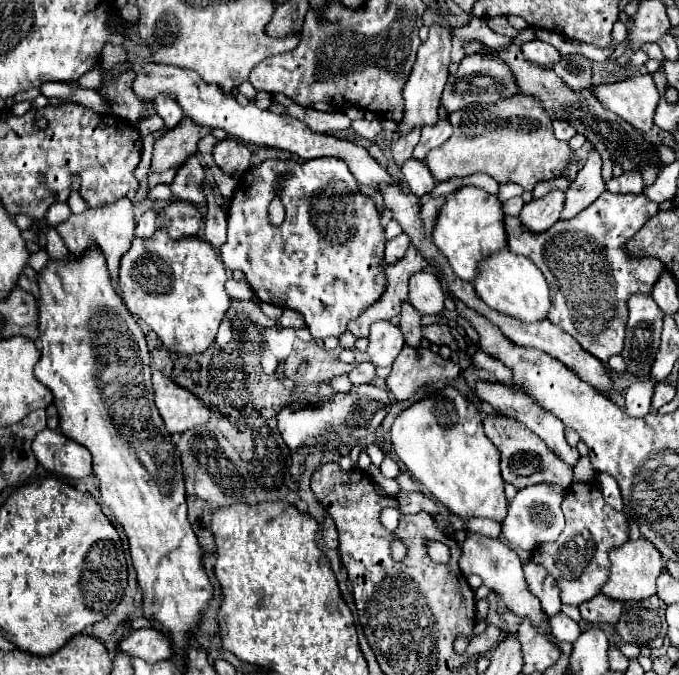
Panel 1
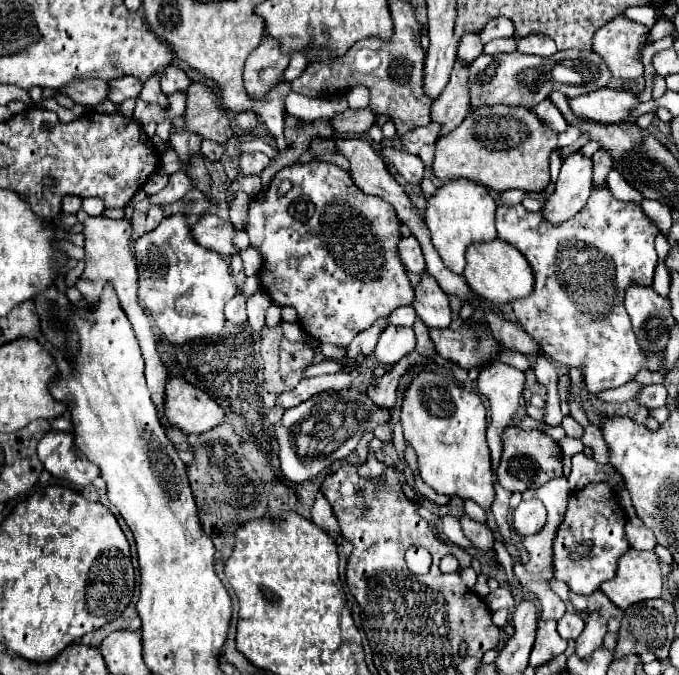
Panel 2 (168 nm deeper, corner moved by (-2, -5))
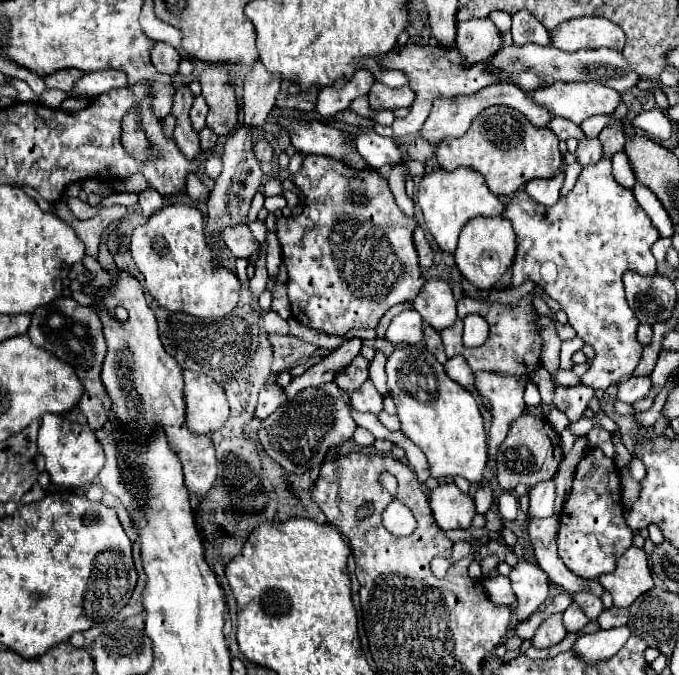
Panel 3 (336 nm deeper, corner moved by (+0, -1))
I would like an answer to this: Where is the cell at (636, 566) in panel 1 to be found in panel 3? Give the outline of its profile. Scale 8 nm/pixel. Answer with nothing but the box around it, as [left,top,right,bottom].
[601,546,653,608]

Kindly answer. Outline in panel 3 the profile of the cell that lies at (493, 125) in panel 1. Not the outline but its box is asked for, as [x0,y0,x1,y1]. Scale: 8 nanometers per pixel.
[437,106,561,196]

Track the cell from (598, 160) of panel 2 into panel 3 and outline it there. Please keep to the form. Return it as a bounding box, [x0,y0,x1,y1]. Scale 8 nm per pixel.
[599,122,625,158]

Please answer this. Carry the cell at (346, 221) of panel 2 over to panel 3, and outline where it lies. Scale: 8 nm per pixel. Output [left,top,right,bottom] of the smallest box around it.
[275,154,425,336]

